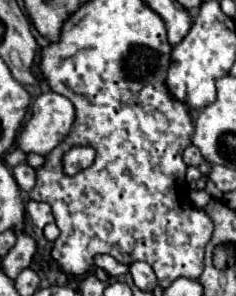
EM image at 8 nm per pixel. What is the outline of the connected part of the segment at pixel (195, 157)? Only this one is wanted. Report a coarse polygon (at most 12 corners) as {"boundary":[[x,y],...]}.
{"boundary":[[196,146],[184,150],[186,166],[200,166],[200,150]]}

